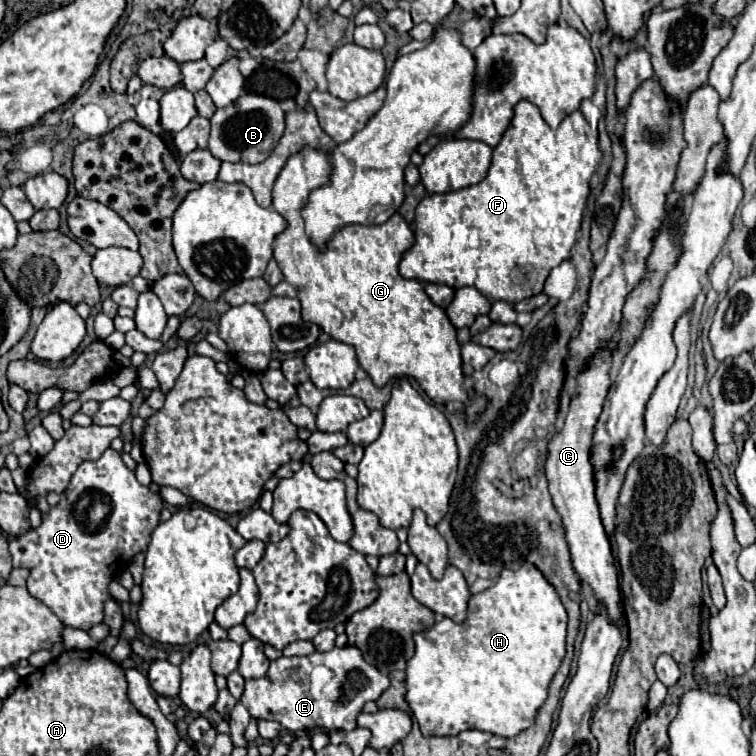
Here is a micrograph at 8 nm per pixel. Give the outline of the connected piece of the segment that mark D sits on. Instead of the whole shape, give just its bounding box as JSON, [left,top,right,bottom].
[10,448,164,630]

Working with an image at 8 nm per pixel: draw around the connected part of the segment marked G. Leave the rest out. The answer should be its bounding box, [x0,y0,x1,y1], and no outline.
[272,148,484,422]

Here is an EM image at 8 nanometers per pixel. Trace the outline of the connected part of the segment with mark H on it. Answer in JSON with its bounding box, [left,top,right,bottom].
[406,564,568,738]

